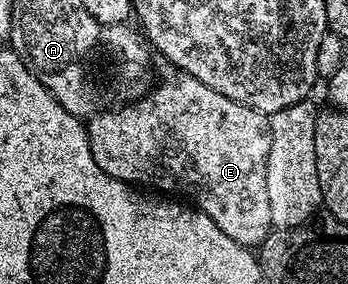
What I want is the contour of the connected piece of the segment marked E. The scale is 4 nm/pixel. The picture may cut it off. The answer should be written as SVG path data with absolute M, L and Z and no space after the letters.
M179 72L174 76L178 77L160 82L147 97L139 96L133 103L99 111L89 118L86 134L92 155L98 166L117 181L185 199L208 215L228 239L238 245L257 247L272 232L266 186L266 160L268 151L272 151L270 118L252 107L244 107L244 103L228 99L228 95L220 95L220 91L212 91L212 87L192 75Z

